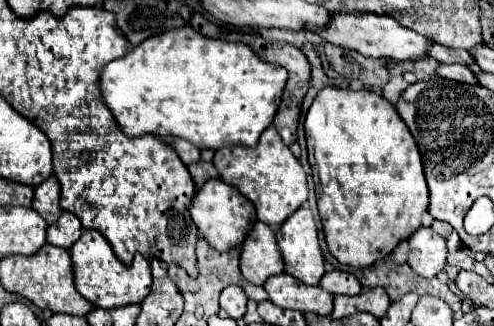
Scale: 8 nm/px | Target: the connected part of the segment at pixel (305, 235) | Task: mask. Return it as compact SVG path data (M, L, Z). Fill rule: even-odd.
M298 208L282 226L276 228L276 242L284 260L284 270L286 274L294 276L296 280L316 286L320 278L324 276L324 256L320 252L320 242L318 242L318 228L314 222L314 216L308 208Z

